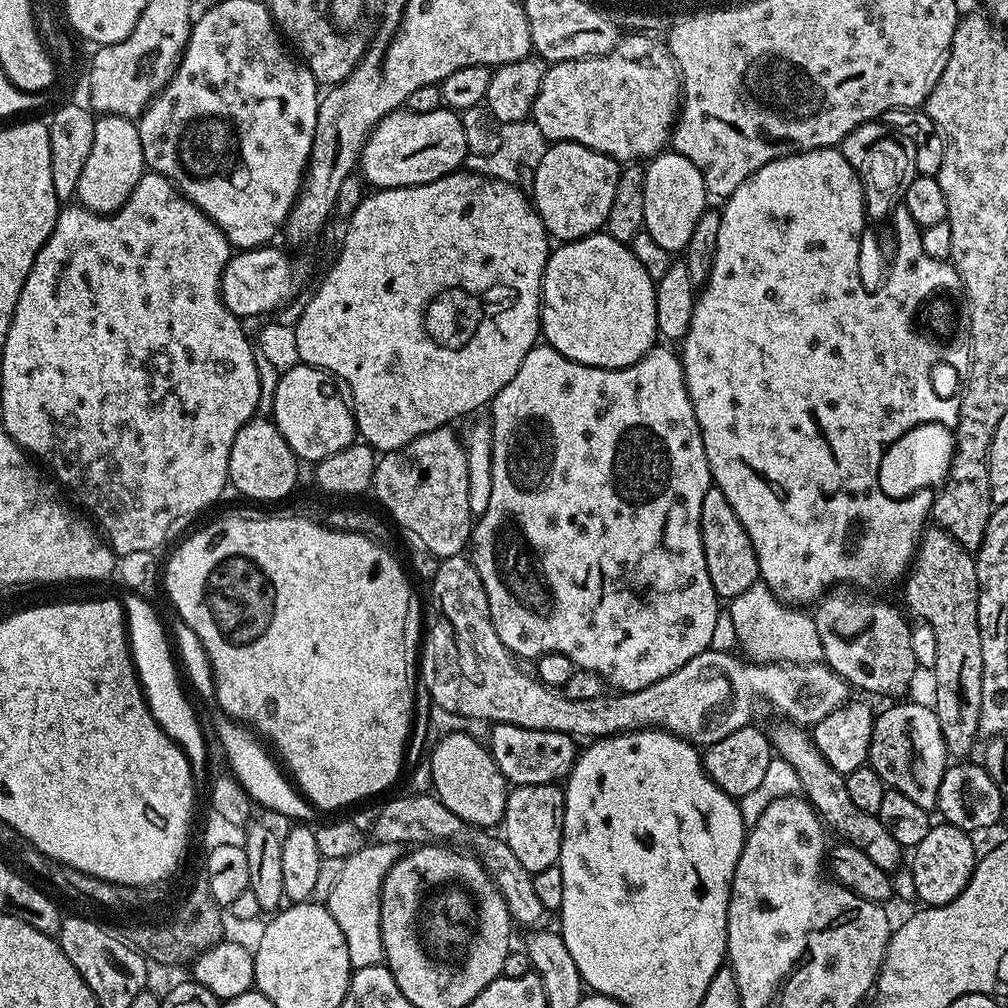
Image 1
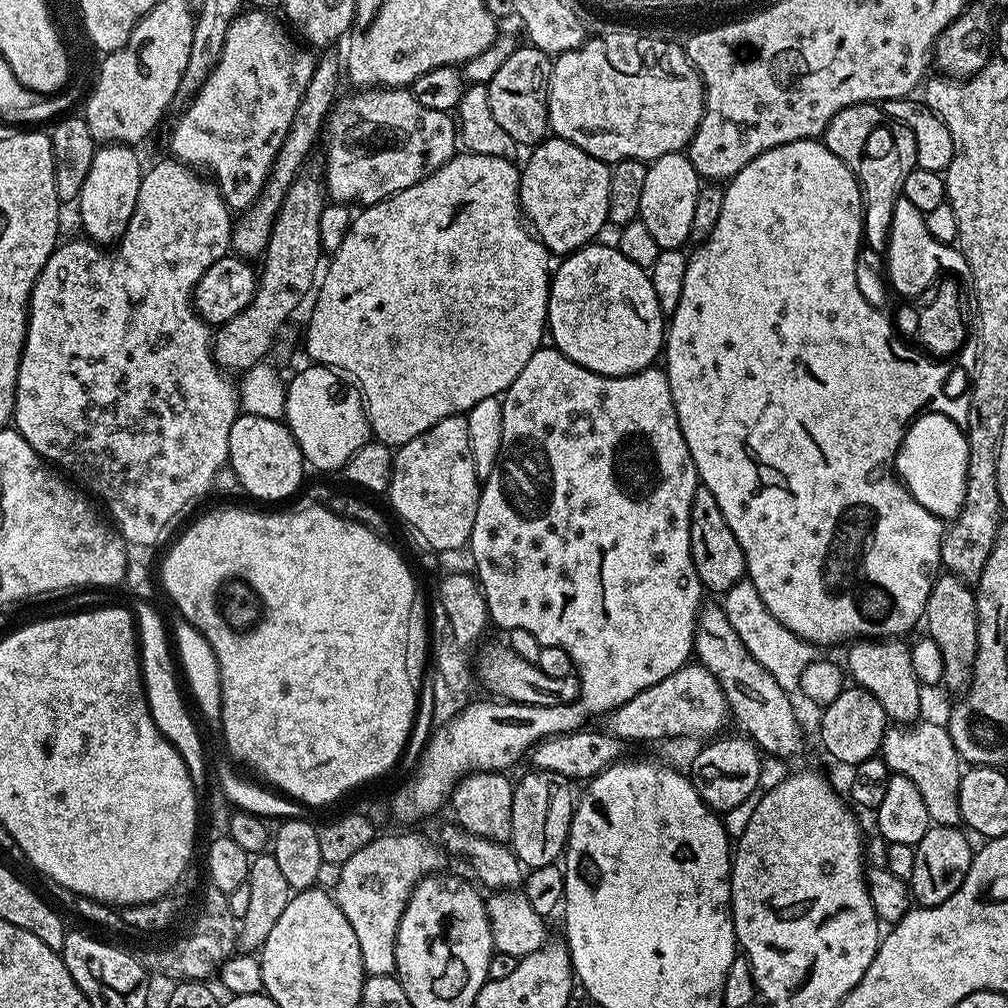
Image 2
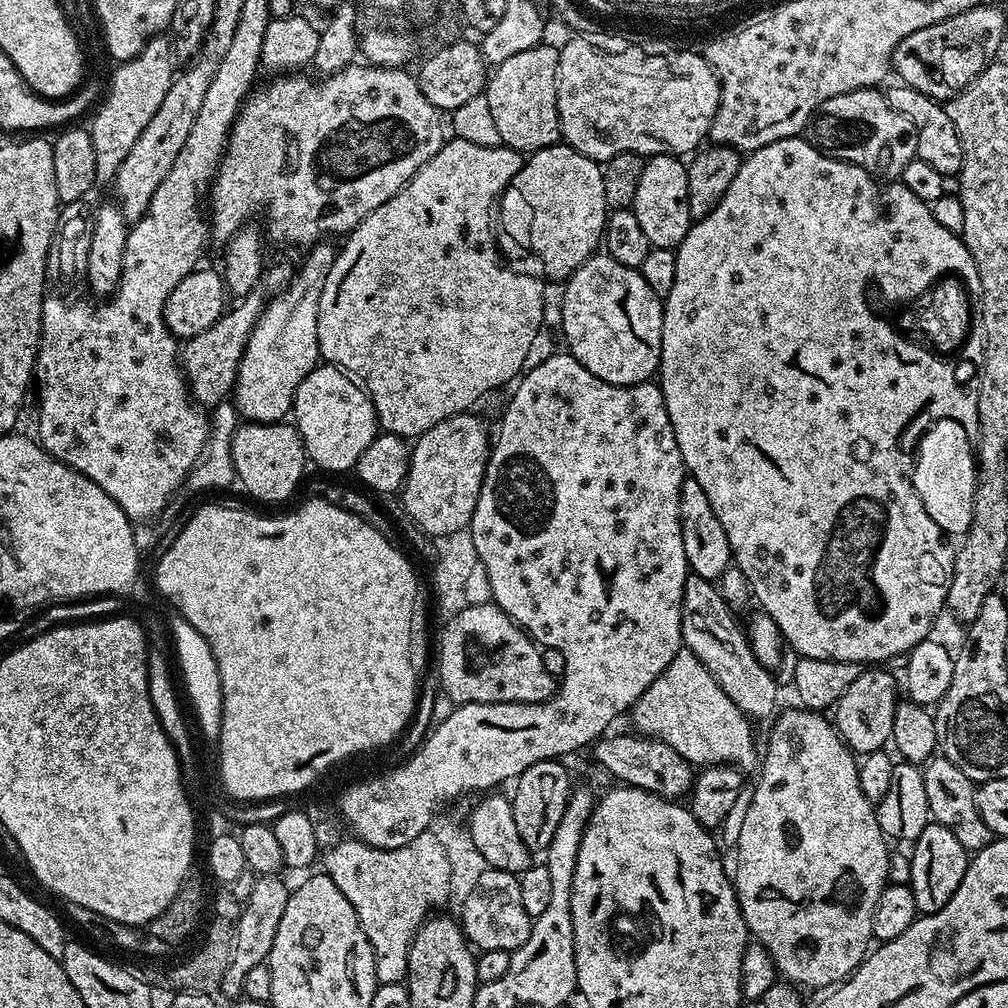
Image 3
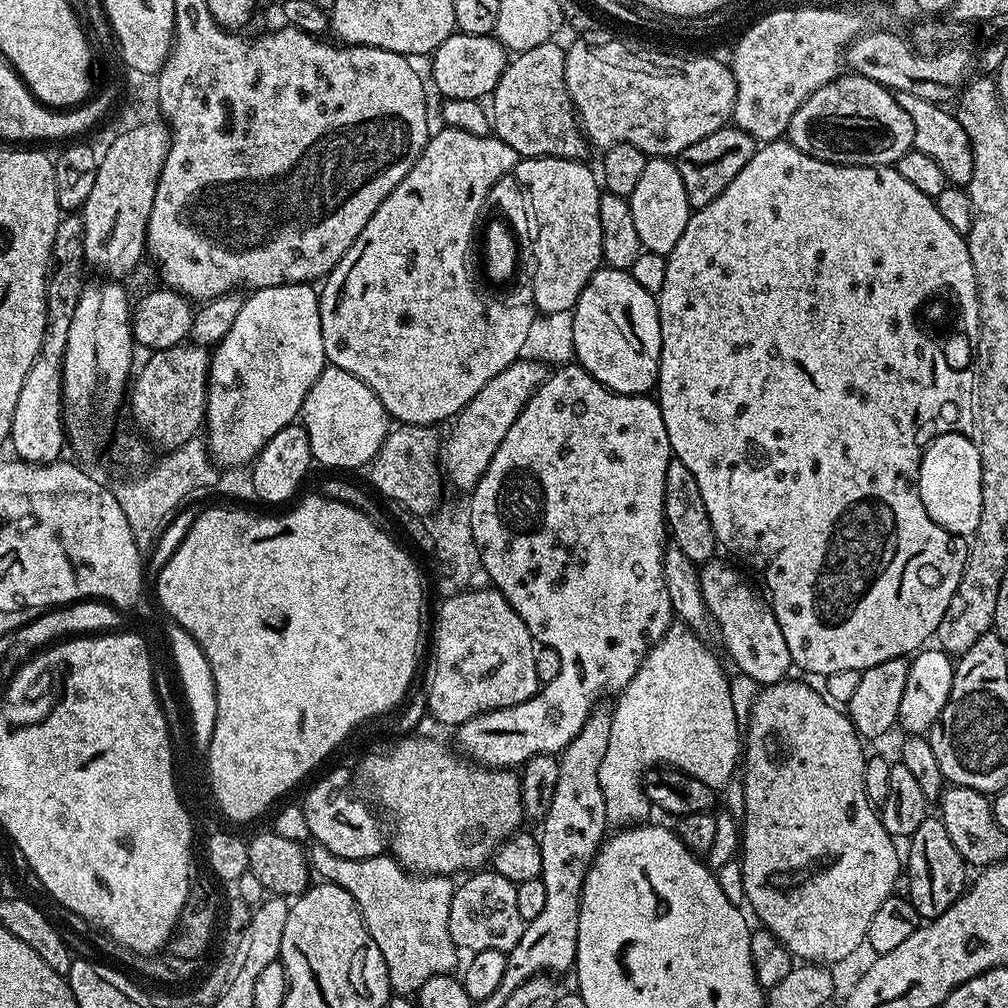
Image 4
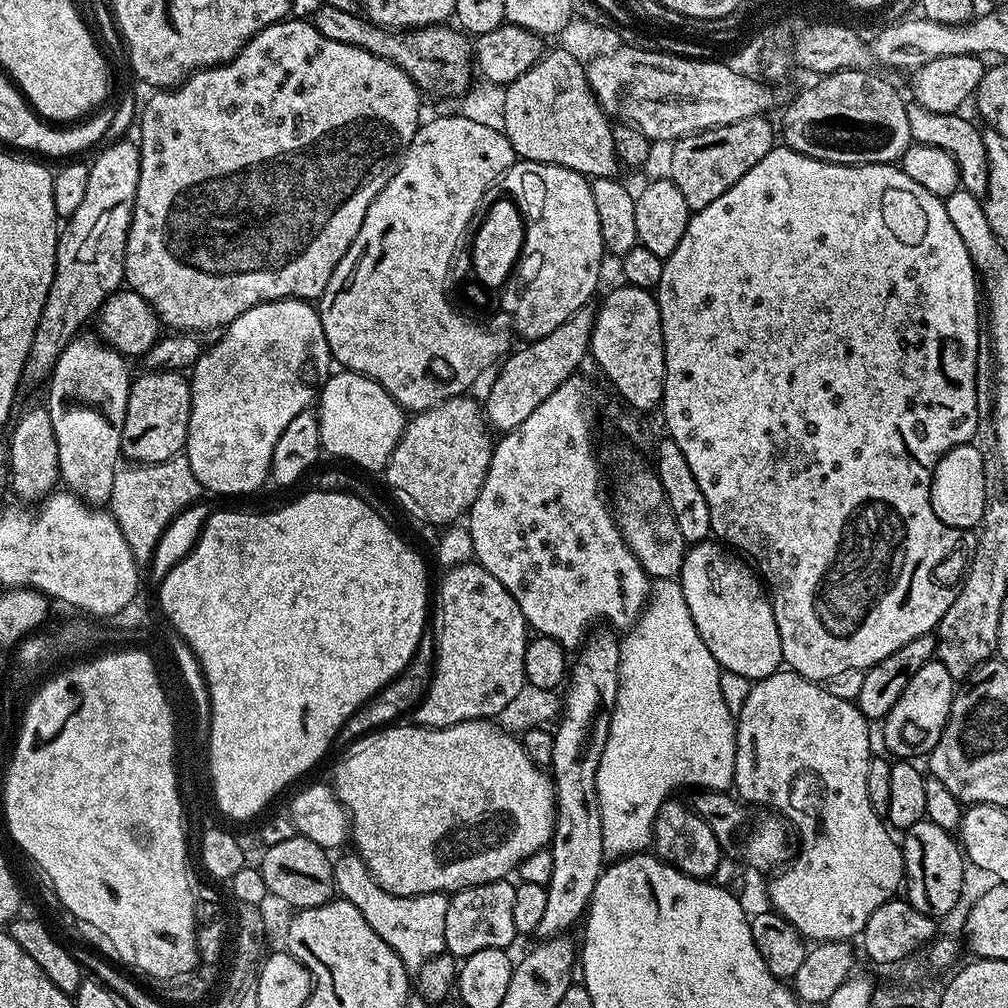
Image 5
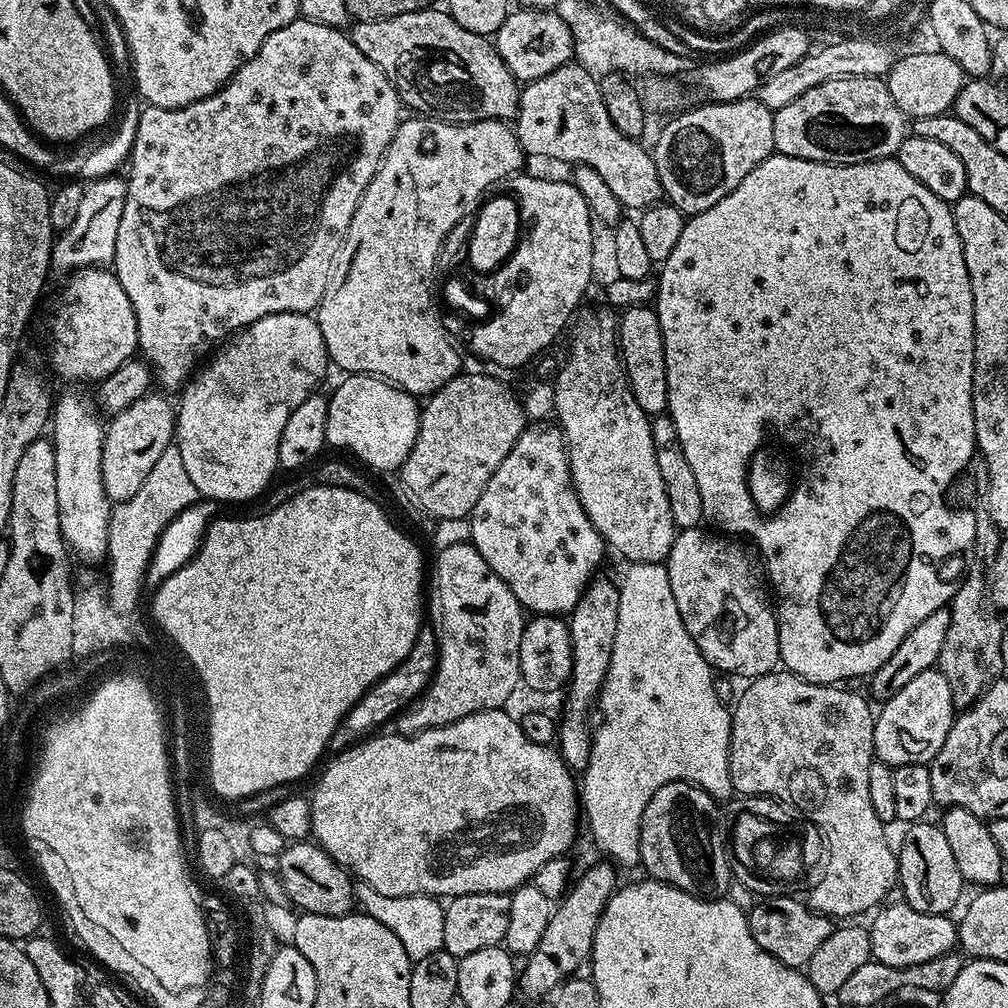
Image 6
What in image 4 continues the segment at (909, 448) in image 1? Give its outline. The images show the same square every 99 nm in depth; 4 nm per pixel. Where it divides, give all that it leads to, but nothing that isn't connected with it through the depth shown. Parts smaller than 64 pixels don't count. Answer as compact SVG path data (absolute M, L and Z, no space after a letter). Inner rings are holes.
M961 431L936 436L924 449L917 488L927 514L950 536L971 537L982 514L981 459L975 441Z

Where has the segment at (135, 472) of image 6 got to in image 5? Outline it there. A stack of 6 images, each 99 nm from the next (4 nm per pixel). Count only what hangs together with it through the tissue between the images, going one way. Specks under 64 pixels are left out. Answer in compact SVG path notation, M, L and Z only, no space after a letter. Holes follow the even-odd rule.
M141 371L141 376L131 381L126 402L126 422L122 422L121 453L137 465L164 463L168 459L181 455L188 443L190 426L190 402L192 385L183 371Z

